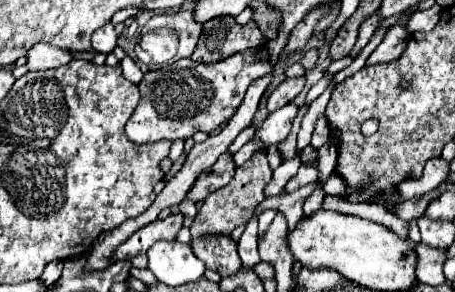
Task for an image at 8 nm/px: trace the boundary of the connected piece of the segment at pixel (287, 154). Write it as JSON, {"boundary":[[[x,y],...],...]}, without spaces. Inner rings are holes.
{"boundary":[[[306,104],[302,105],[302,107],[299,107],[298,114],[292,123],[292,129],[288,137],[283,142],[278,144],[278,150],[283,155],[284,160],[291,159],[298,154],[298,150],[296,149],[297,134],[304,117],[304,113],[306,113],[308,110],[308,107],[309,106]]]}

